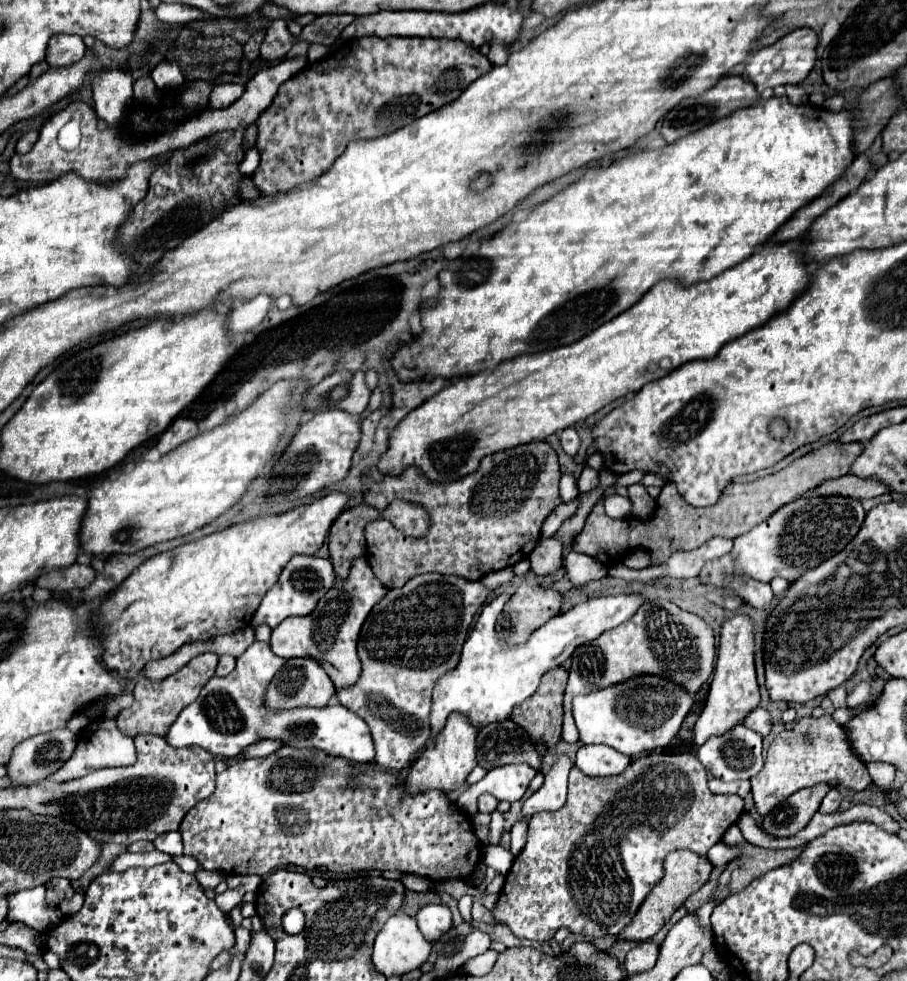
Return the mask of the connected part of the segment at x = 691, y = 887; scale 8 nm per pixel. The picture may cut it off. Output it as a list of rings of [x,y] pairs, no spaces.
[[[674,851],[674,853],[670,853],[666,857],[666,863],[664,863],[662,883],[658,887],[654,887],[654,891],[650,891],[650,895],[646,897],[646,901],[638,909],[638,915],[634,917],[632,927],[626,927],[626,931],[622,931],[622,935],[618,935],[618,937],[622,941],[632,941],[632,939],[648,941],[648,939],[652,939],[664,927],[664,923],[670,921],[672,913],[676,909],[680,909],[684,905],[684,901],[708,881],[712,869],[714,869],[714,865],[708,861],[706,855],[698,855],[694,851]]]

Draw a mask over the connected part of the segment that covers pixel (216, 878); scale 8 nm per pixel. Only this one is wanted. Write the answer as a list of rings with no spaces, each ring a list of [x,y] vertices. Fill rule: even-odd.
[[[198,869],[194,873],[194,877],[202,889],[216,889],[218,883],[224,879],[224,875],[220,871],[206,871],[206,869]]]

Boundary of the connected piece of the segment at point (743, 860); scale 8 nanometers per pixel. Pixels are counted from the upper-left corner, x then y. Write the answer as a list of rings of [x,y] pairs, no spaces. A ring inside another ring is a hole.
[[[736,823],[726,831],[722,841],[730,847],[740,847],[742,855],[738,859],[730,861],[726,865],[726,869],[722,871],[722,875],[718,877],[716,891],[710,897],[710,901],[714,901],[716,905],[722,903],[728,895],[740,893],[744,887],[750,885],[750,881],[754,877],[764,875],[770,869],[776,869],[776,867],[782,867],[782,865],[794,861],[800,855],[800,851],[804,849],[804,847],[798,847],[798,849],[786,849],[786,851],[772,851],[772,849],[754,847],[742,837]]]

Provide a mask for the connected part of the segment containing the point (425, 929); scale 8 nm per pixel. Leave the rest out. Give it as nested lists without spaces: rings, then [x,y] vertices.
[[[426,905],[418,911],[416,923],[428,941],[436,941],[452,927],[452,913],[446,905]]]

